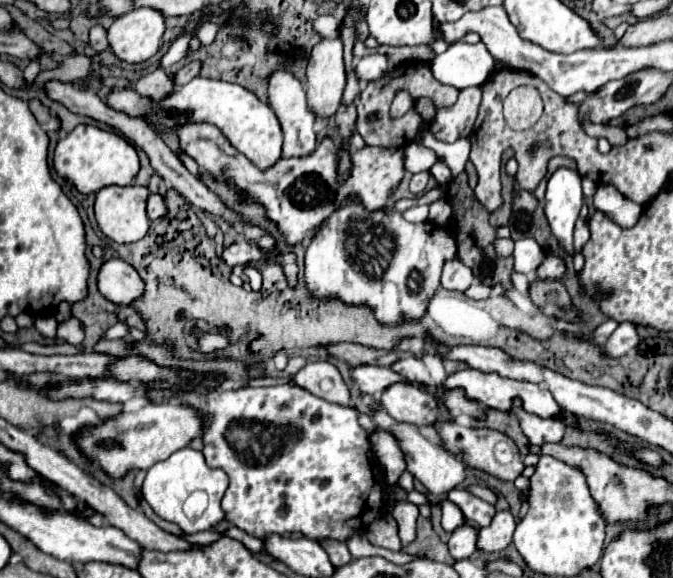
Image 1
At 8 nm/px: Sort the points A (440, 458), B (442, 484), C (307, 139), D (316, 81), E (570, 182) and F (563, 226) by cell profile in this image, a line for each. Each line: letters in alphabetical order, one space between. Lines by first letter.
A B
C
D
E F

